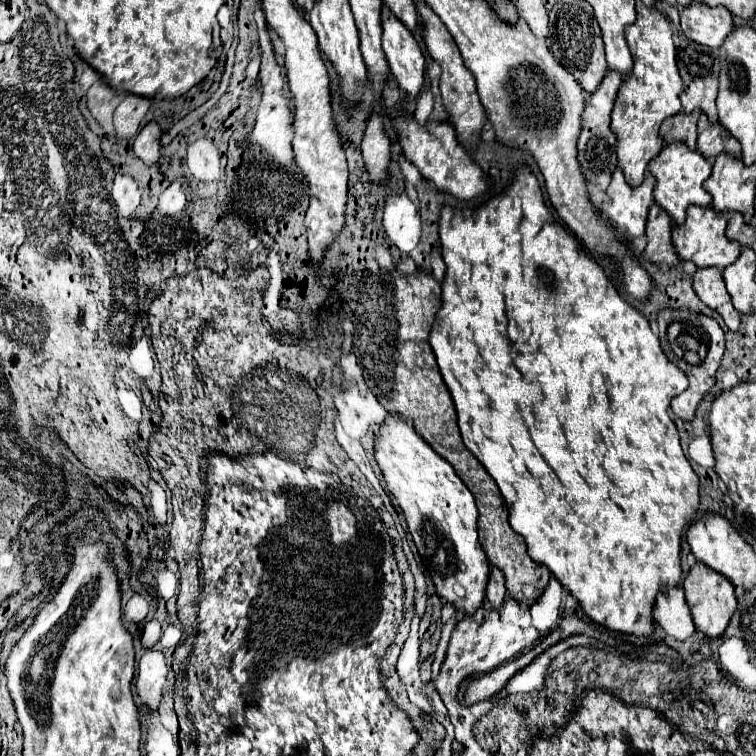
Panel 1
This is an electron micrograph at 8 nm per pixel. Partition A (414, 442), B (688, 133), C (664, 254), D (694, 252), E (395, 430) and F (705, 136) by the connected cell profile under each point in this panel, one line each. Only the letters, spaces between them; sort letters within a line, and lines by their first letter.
A E
B
C
D
F

